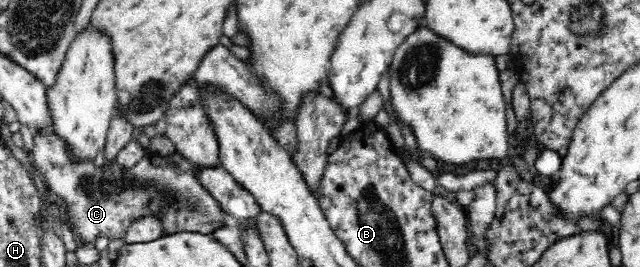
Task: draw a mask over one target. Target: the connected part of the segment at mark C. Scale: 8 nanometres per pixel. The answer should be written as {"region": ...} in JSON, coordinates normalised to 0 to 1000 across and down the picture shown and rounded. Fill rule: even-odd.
{"region":[[[52,498],[52,618],[67,652],[77,719],[88,745],[98,753],[105,831],[113,854],[122,914],[148,910],[155,888],[167,888],[172,903],[194,895],[198,854],[220,816],[242,816],[250,828],[255,876],[313,873],[333,888],[333,873],[345,850],[366,850],[370,828],[345,779],[342,749],[330,727],[330,712],[317,700],[308,670],[309,622],[289,596],[273,566],[261,581],[231,573],[206,622],[195,625],[180,599],[164,603],[161,625],[148,618],[148,596],[120,599],[111,547],[86,498]]]}

